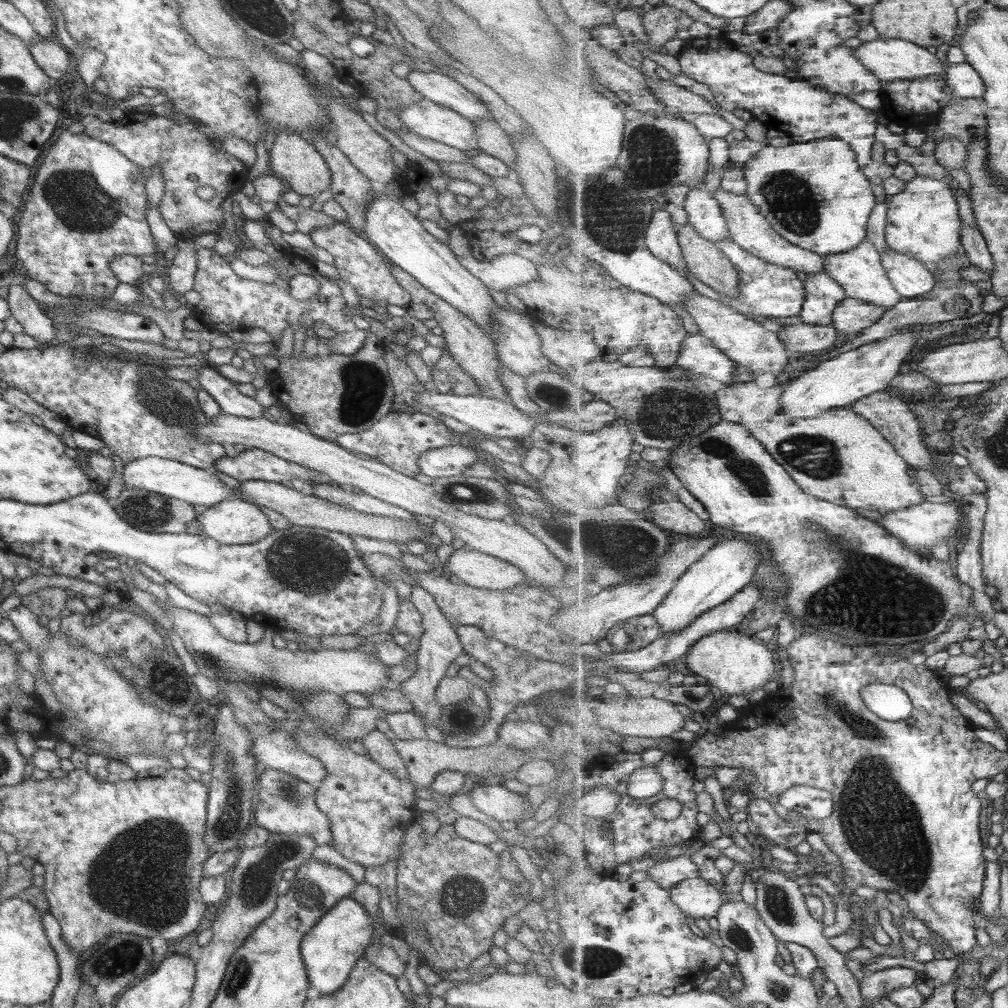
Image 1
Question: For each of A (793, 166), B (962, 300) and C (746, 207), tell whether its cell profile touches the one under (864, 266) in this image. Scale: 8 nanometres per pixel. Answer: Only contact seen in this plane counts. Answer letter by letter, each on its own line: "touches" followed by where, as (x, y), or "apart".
A: touches (846, 251)
B: touches (894, 305)
C: touches (825, 263)

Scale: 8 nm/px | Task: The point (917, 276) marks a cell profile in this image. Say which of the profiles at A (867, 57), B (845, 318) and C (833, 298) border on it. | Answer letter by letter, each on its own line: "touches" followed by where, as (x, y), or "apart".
A: apart
B: apart
C: apart

